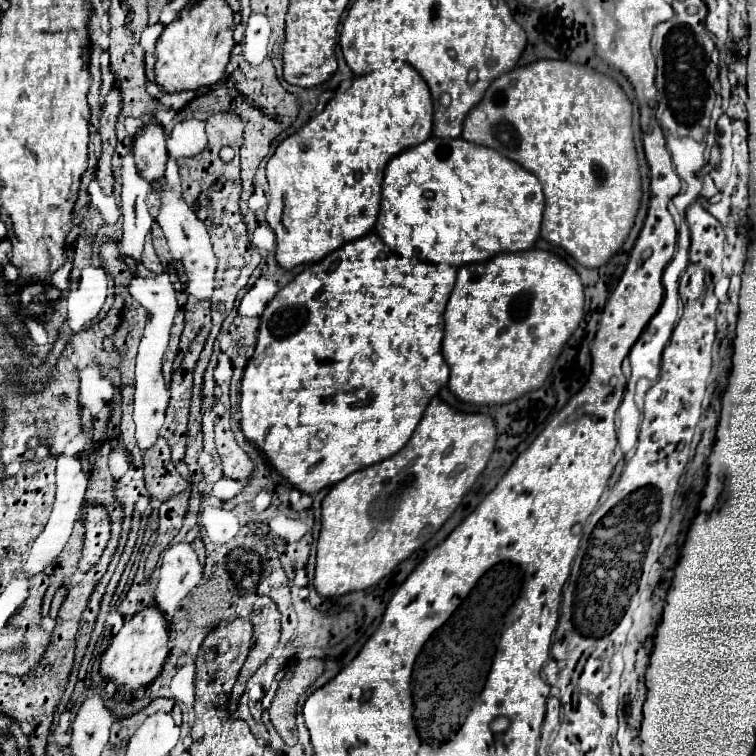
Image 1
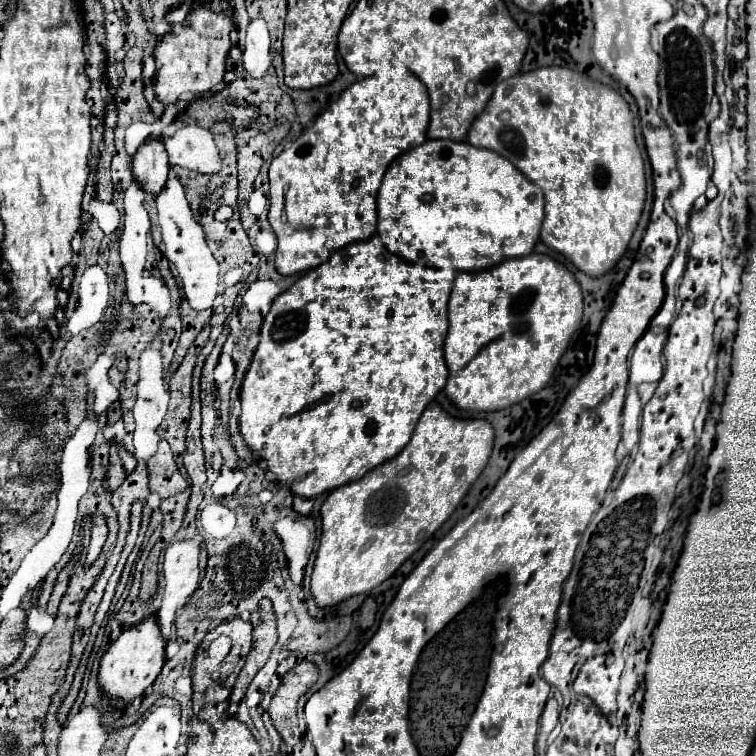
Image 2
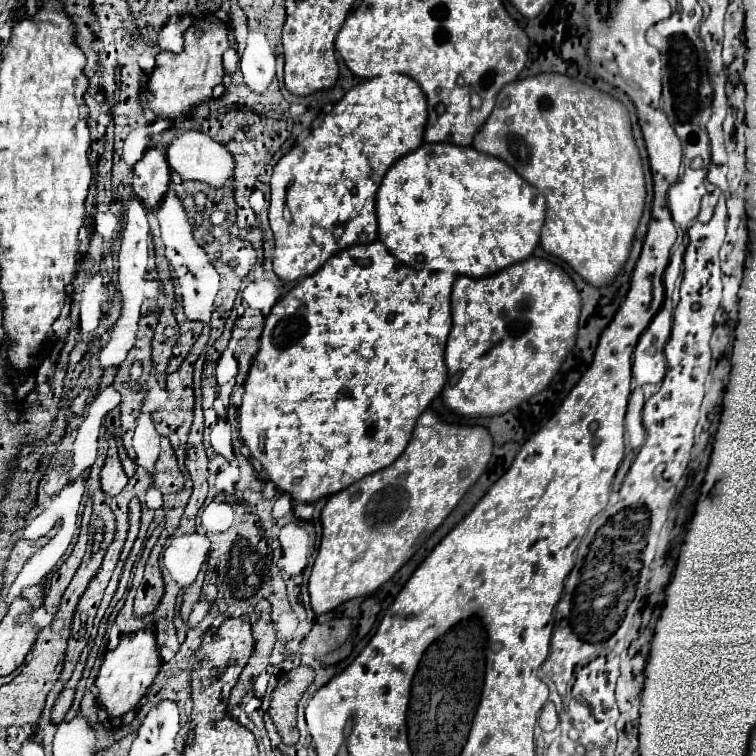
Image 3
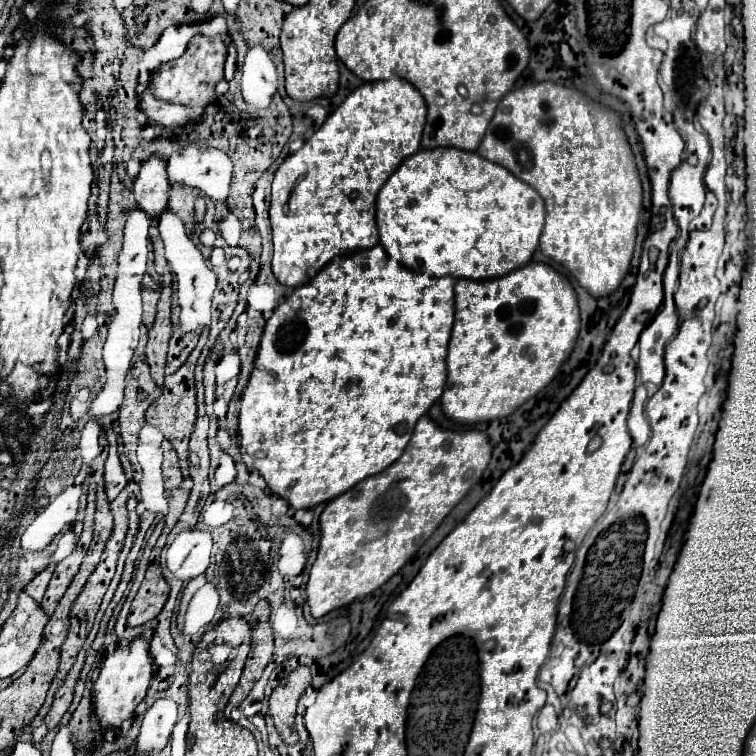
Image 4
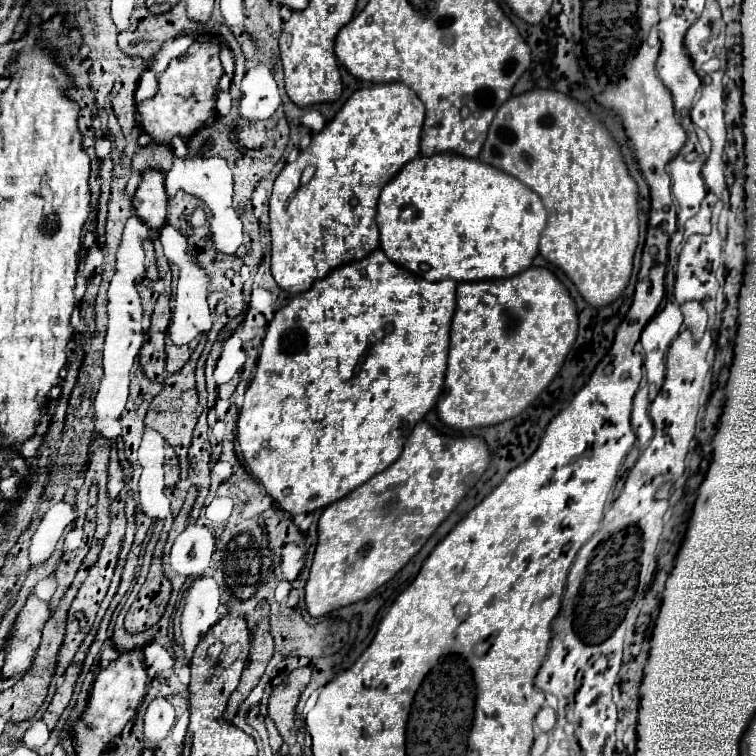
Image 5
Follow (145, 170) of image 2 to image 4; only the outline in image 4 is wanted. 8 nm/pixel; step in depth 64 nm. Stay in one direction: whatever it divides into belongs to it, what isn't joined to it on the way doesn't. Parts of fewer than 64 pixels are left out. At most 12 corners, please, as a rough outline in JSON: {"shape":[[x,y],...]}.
{"shape":[[142,162],[132,192],[136,204],[158,218],[170,194],[166,162]]}

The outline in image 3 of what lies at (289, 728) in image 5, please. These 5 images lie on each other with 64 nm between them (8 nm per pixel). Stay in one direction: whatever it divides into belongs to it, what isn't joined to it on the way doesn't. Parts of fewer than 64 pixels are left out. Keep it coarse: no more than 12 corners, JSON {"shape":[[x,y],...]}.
{"shape":[[310,666],[284,674],[270,718],[284,744],[298,742],[296,704],[314,682]]}

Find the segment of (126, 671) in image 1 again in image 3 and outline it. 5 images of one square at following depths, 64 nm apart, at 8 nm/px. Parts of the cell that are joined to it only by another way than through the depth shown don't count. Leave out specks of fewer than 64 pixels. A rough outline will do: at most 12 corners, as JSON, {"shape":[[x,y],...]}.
{"shape":[[150,626],[104,656],[98,702],[110,716],[138,706],[162,666]]}

